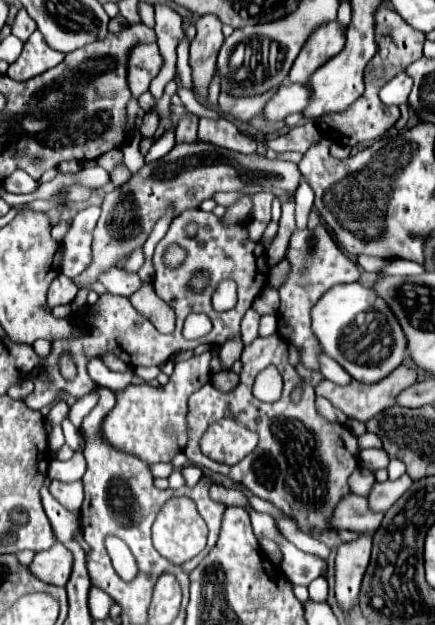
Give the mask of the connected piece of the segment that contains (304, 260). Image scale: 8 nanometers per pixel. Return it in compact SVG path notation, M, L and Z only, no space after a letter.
M319 225L317 229L305 229L305 231L295 231L289 243L289 251L287 251L287 259L291 261L291 273L285 285L279 287L279 295L281 295L281 307L279 307L279 323L277 323L277 331L279 335L293 343L295 347L303 349L303 363L311 369L319 369L317 365L317 353L319 343L315 339L315 335L311 333L311 307L317 303L317 299L331 289L333 285L339 283L353 283L359 279L359 267L347 259L343 255L343 251L337 247L337 243L333 241L333 237L329 235L329 231Z

